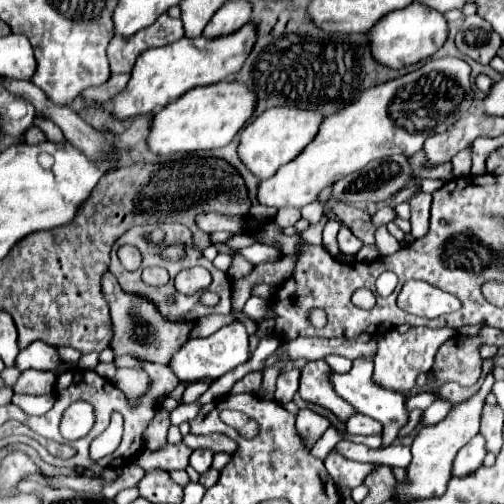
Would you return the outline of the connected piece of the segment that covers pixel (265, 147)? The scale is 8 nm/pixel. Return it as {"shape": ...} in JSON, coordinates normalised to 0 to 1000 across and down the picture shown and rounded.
{"shape":[[[534,214],[474,262],[470,306],[486,333],[514,357],[526,357],[550,341],[554,329],[577,321],[629,266],[641,230],[621,218],[593,214]]]}

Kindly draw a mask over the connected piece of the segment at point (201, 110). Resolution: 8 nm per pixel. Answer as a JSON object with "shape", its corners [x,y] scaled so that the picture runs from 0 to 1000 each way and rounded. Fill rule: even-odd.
{"shape":[[[431,163],[423,171],[395,171],[391,179],[375,179],[375,187],[363,187],[359,194],[351,194],[351,202],[339,202],[335,210],[327,210],[319,222],[304,226],[300,258],[292,270],[292,294],[304,306],[319,306],[319,310],[351,306],[351,302],[371,306],[371,302],[438,294],[438,290],[454,286],[462,278],[462,270],[486,250],[486,242],[502,226],[502,214],[506,214],[502,183],[490,179],[490,171],[482,171],[474,163]]]}

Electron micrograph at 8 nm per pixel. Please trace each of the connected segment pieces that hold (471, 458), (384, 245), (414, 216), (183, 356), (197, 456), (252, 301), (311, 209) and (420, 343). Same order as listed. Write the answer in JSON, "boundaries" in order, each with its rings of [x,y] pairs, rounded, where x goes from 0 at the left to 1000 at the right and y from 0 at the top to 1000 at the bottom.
{"boundaries":[[[[946,861],[931,881],[923,881],[899,917],[899,944],[923,944],[938,933],[950,933],[954,917],[962,909],[962,873],[954,861]]],[[[764,446],[746,456],[744,478],[752,492],[752,508],[776,506],[796,492],[794,480],[772,462]]],[[[827,381],[812,405],[815,405],[815,464],[823,472],[843,468],[843,456],[851,452],[851,413],[855,413],[859,389],[847,381]]],[[[458,639],[435,651],[415,671],[379,671],[371,675],[335,714],[335,730],[359,758],[391,758],[391,754],[431,754],[458,730],[486,722],[494,714],[494,683],[490,683],[490,655],[478,639]]],[[[383,893],[383,901],[379,901],[379,925],[395,940],[403,940],[403,937],[415,933],[419,913],[423,913],[423,897],[419,893]]],[[[498,587],[482,611],[482,617],[510,643],[512,635],[526,629],[528,615],[528,595],[510,587]]],[[[621,401],[621,405],[605,409],[605,413],[597,417],[597,425],[601,425],[601,433],[609,433],[617,444],[633,440],[633,433],[637,433],[637,409],[633,409],[633,401]]],[[[815,651],[804,663],[792,663],[784,655],[772,655],[764,663],[748,667],[748,702],[744,702],[744,742],[740,742],[740,758],[748,758],[748,766],[764,766],[780,778],[796,778],[796,782],[812,782],[823,770],[823,754],[835,738],[851,738],[859,726],[859,710],[867,690],[891,675],[895,667],[903,667],[903,655],[895,651]]]]}

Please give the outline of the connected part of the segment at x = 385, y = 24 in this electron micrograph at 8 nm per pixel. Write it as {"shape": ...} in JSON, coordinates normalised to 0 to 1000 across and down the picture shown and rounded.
{"shape":[[[815,4],[812,12],[796,20],[780,20],[740,52],[732,63],[732,87],[740,99],[740,115],[756,123],[760,131],[772,131],[780,139],[796,139],[804,131],[819,131],[851,111],[859,111],[887,75],[887,44],[875,24],[851,20],[847,12],[835,12],[827,4]]]}

